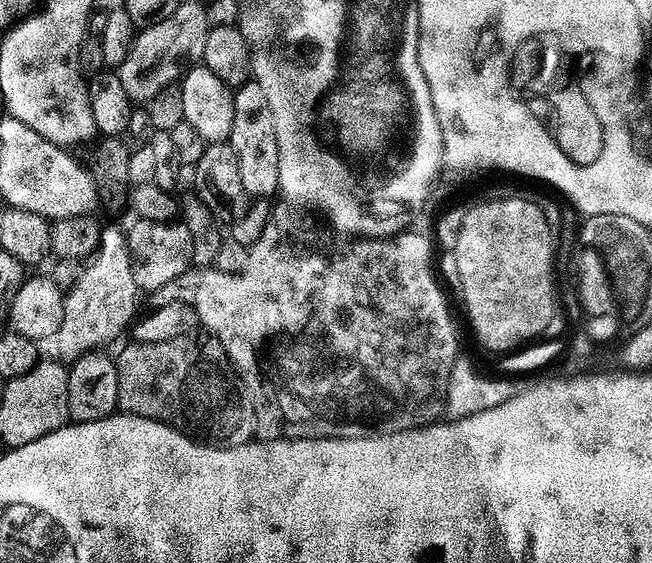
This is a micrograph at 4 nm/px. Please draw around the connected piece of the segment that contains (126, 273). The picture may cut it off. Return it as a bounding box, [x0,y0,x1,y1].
[54,227,142,362]

